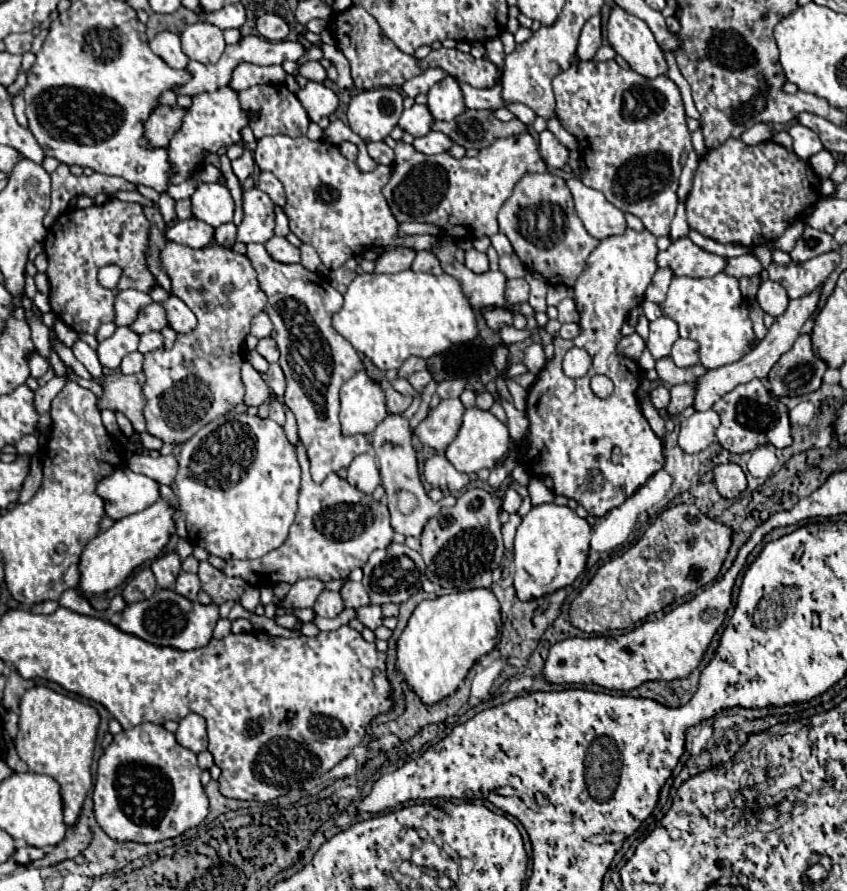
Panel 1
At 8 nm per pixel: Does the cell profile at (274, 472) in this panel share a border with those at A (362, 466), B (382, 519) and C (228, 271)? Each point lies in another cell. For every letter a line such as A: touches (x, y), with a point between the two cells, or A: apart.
A: apart
B: touches (290, 524)
C: touches (204, 426)

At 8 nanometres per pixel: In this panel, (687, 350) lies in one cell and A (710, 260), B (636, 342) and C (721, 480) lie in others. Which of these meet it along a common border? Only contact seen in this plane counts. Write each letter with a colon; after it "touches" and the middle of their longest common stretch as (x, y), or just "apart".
A: apart
B: apart
C: apart

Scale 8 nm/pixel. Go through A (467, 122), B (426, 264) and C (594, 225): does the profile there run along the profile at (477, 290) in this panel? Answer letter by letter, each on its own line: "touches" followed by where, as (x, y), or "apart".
A: apart
B: touches (439, 262)
C: apart

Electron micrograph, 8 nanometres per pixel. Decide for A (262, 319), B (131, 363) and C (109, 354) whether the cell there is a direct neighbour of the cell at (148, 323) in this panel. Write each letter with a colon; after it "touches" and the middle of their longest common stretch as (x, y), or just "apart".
A: apart
B: apart
C: touches (134, 331)

